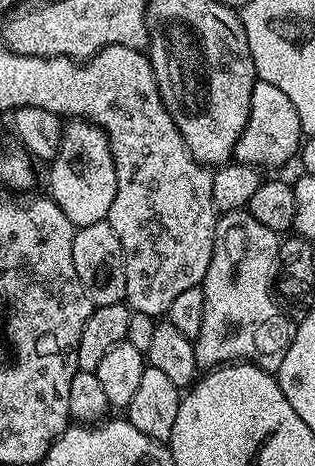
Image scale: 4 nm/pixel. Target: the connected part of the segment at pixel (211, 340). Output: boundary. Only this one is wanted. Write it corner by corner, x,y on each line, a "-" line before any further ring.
249,209
228,210
219,217
214,233
212,264
208,264
208,272
201,285
204,292
204,324
200,324
200,336
193,339
198,367
217,368
249,360
262,370
277,372
280,364
284,364
284,356
288,356
288,348
294,342
296,322
286,315
289,313
276,301
272,289
272,279
280,262
278,238
279,235
264,228
264,224
260,224

